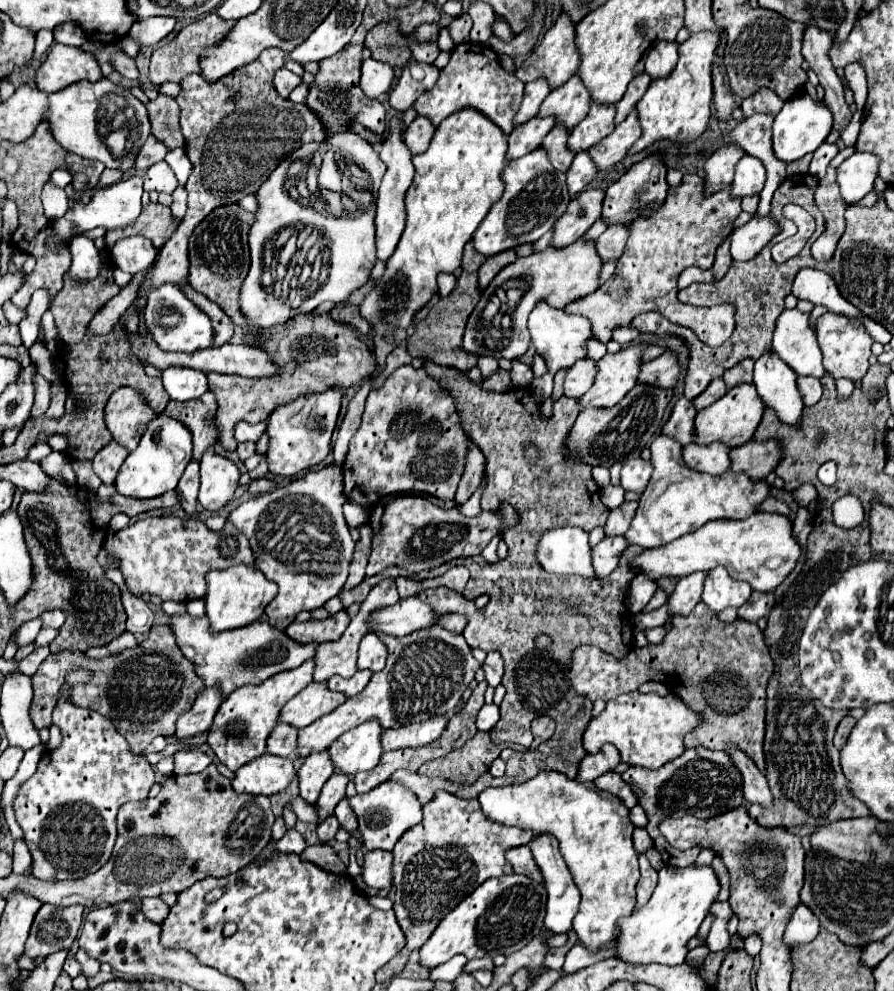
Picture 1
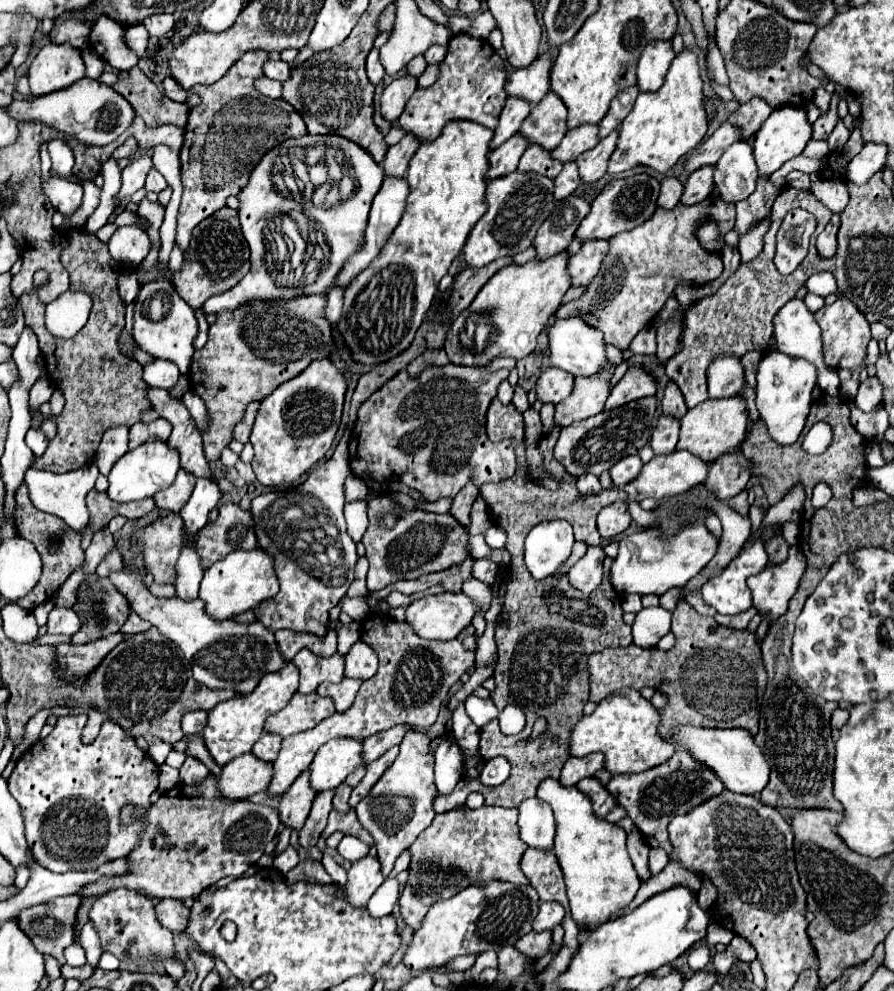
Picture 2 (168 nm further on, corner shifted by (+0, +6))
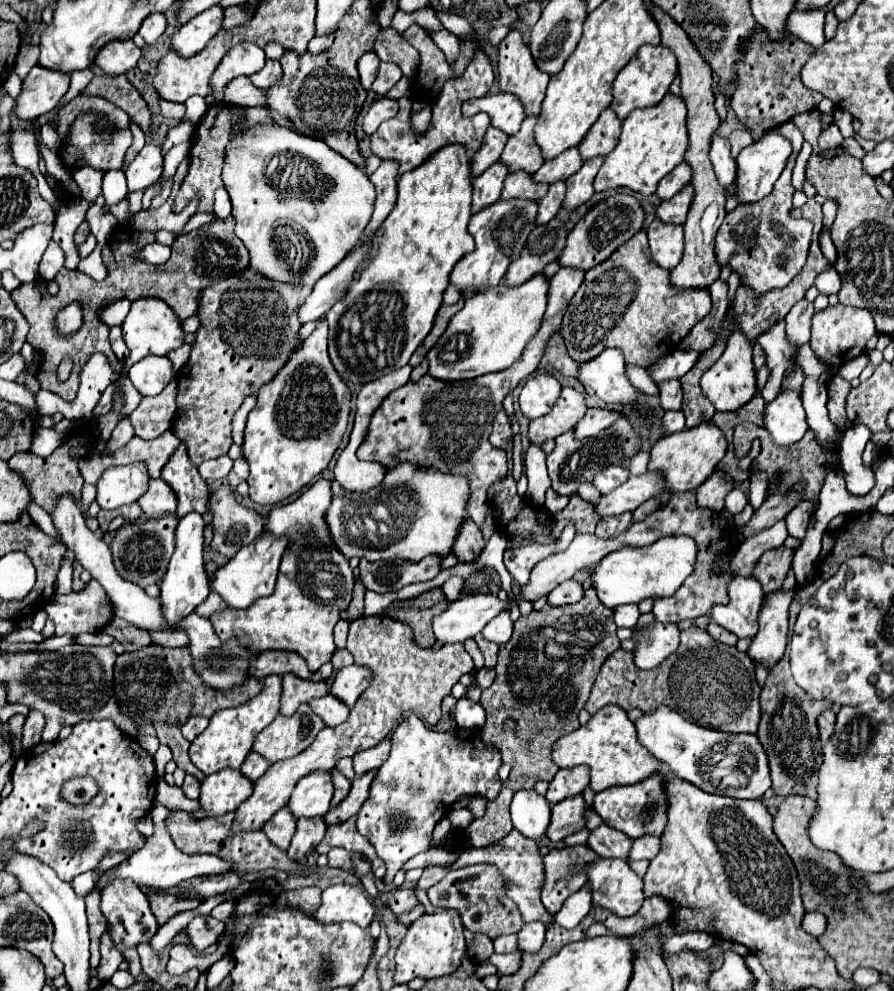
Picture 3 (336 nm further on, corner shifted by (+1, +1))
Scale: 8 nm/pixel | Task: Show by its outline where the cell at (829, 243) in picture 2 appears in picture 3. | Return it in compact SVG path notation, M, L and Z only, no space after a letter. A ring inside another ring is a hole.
M828 229L820 233L820 249L822 249L824 257L826 257L830 263L836 261L836 247L834 247L834 243L832 243L832 239L830 239L830 231L828 231Z

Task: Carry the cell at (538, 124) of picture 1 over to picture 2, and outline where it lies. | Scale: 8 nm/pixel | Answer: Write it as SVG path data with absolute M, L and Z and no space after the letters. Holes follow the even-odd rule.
M515 134L503 146L493 150L489 154L489 170L485 174L485 180L489 182L489 180L495 180L495 178L515 172L519 156L525 152L527 146L529 146L527 140L523 140L523 136L519 136L519 134Z

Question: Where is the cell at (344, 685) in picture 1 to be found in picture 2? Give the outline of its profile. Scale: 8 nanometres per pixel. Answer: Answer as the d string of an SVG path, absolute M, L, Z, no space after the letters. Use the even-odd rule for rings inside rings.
M345 678L339 684L321 684L317 688L317 694L319 696L329 696L335 704L335 710L345 712L353 704L359 686L361 686L361 680L347 680Z

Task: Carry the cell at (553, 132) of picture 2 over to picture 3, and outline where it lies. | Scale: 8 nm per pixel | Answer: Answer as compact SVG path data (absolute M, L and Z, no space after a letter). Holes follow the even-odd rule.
M540 115L526 117L522 129L508 139L500 161L506 163L510 171L524 169L528 173L536 173L542 167L544 163L542 149L538 149L538 143L534 141L534 125L538 125L538 121Z

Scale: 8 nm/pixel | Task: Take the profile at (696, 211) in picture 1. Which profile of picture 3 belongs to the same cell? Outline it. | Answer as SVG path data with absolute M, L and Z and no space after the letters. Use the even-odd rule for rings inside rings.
M638 231L630 241L620 245L602 265L590 269L584 285L576 291L564 313L560 333L568 353L576 363L596 357L606 347L618 347L626 363L648 367L652 361L672 353L682 337L712 307L708 289L678 291L670 285L670 271L654 265L648 247L648 235ZM628 277L636 283L636 293L628 305Z

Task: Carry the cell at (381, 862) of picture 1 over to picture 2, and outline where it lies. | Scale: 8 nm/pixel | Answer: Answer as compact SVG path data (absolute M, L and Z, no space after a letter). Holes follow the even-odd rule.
M373 856L361 858L353 862L347 872L347 882L339 886L339 896L345 898L353 908L365 908L375 890L383 884L383 876L379 872L379 860Z

